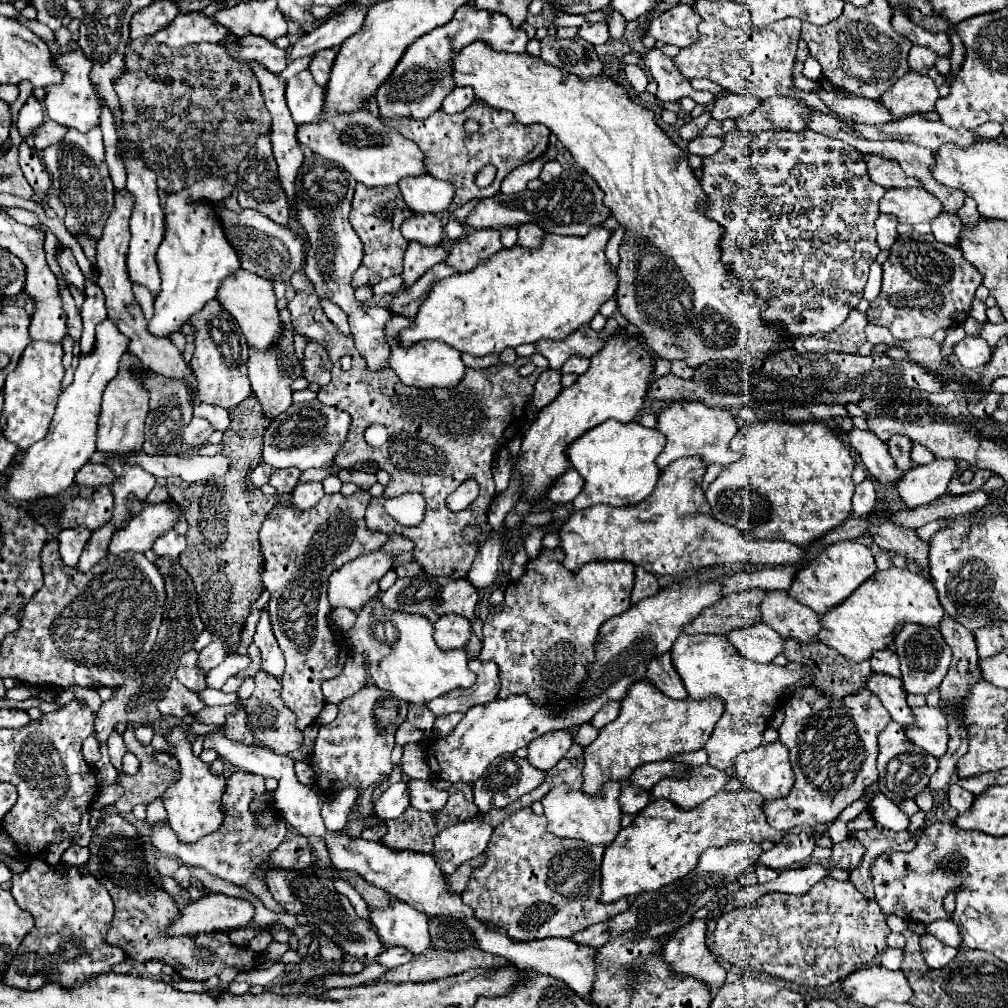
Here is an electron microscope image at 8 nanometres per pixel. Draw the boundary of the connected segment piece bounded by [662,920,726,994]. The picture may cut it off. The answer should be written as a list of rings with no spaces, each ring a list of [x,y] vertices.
[[[692,920],[678,928],[666,944],[662,958],[668,962],[670,972],[676,976],[694,976],[710,988],[712,994],[726,982],[726,970],[716,962],[704,944],[706,922]]]

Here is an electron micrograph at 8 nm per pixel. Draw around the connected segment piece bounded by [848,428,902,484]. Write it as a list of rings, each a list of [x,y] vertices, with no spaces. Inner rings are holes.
[[[852,428],[848,432],[848,440],[850,440],[850,446],[860,454],[862,464],[866,466],[870,476],[874,476],[876,480],[880,480],[884,484],[888,484],[888,482],[896,484],[902,478],[902,474],[894,466],[892,456],[888,454],[888,444],[878,440],[878,436],[874,436],[874,432]]]

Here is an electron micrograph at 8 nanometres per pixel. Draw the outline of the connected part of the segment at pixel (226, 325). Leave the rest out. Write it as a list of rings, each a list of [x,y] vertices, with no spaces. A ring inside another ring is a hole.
[[[210,300],[202,312],[192,316],[190,324],[196,326],[196,350],[190,360],[190,368],[198,378],[200,400],[204,404],[216,404],[222,408],[242,404],[242,400],[250,398],[250,380],[246,374],[248,344],[238,328],[238,322],[220,306],[218,300]]]

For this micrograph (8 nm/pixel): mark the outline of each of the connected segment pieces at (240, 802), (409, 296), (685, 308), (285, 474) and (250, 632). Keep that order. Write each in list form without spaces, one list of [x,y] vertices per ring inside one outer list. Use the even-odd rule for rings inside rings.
[[[238,770],[226,782],[226,792],[222,796],[222,802],[226,806],[226,812],[224,812],[226,820],[218,832],[204,836],[202,840],[198,840],[194,844],[182,844],[170,826],[156,826],[156,828],[152,828],[150,842],[154,844],[154,848],[160,854],[170,856],[170,858],[180,858],[180,862],[186,866],[198,866],[198,868],[208,870],[214,876],[230,880],[230,882],[246,888],[256,898],[260,898],[260,902],[268,910],[276,912],[276,914],[286,914],[286,910],[270,894],[266,882],[258,876],[258,868],[260,868],[262,860],[266,860],[266,856],[284,840],[288,830],[286,830],[286,822],[282,820],[282,816],[276,810],[274,812],[266,810],[258,820],[260,828],[254,826],[256,818],[250,814],[248,806],[250,806],[254,794],[260,794],[260,792],[264,792],[264,778]]]
[[[436,264],[434,268],[430,268],[430,272],[426,272],[426,276],[418,278],[410,288],[404,288],[402,292],[394,294],[388,302],[388,310],[396,316],[406,316],[406,318],[414,318],[418,312],[418,306],[424,302],[424,298],[428,296],[430,288],[438,282],[444,280],[448,276],[456,274],[454,268],[446,266],[446,264]]]
[[[482,42],[468,44],[454,56],[454,82],[456,86],[474,88],[476,98],[492,108],[512,112],[520,124],[548,126],[570,150],[576,164],[598,182],[606,194],[604,204],[626,230],[620,244],[620,266],[616,270],[618,308],[622,316],[638,328],[646,346],[656,356],[700,366],[710,360],[746,362],[764,358],[776,350],[784,334],[762,324],[760,310],[766,304],[756,298],[752,290],[742,288],[720,264],[718,240],[722,238],[722,228],[702,214],[706,194],[688,164],[686,152],[666,136],[652,110],[630,100],[624,86],[606,74],[578,80],[578,76],[570,76],[562,72],[562,68],[546,64],[540,56],[494,52],[494,48]]]
[[[276,470],[274,476],[270,478],[270,484],[278,490],[278,494],[286,494],[292,492],[294,486],[298,484],[298,476],[300,470]]]
[[[258,610],[258,612],[252,612],[252,614],[250,614],[246,619],[244,630],[242,630],[242,640],[240,640],[240,648],[238,648],[238,652],[246,652],[246,650],[248,650],[248,646],[253,643],[256,624],[258,624],[261,613],[262,610]]]

